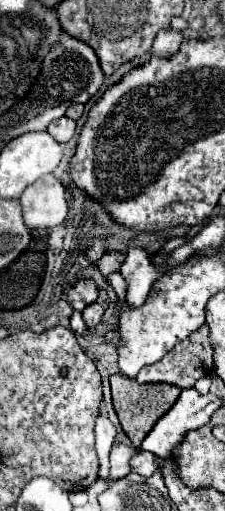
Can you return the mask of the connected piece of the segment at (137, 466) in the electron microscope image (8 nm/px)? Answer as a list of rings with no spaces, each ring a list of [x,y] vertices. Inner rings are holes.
[[[137,453],[133,459],[131,459],[131,471],[137,473],[137,475],[143,475],[143,477],[151,477],[153,471],[157,469],[155,461],[153,461],[153,455],[151,453]]]

